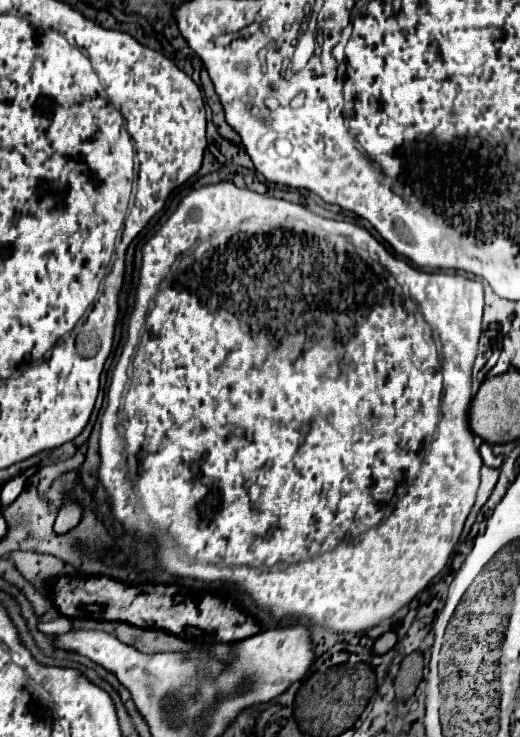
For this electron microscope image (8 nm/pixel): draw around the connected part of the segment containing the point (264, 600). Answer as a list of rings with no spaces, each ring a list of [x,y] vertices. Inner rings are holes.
[[[256,180],[258,192],[249,190],[248,188],[238,188],[235,184],[228,181],[221,181],[219,184],[211,184],[211,186],[203,186],[199,190],[193,190],[191,194],[187,194],[181,204],[177,206],[177,210],[171,214],[171,218],[161,226],[161,230],[145,244],[143,248],[143,266],[141,266],[141,278],[139,278],[139,286],[137,286],[137,302],[135,302],[135,310],[131,314],[131,322],[129,322],[129,338],[127,344],[123,348],[123,354],[117,361],[113,369],[113,378],[111,378],[111,386],[107,392],[107,410],[103,412],[103,420],[101,420],[99,444],[101,444],[101,466],[99,466],[99,478],[103,482],[103,486],[107,488],[109,496],[111,496],[111,506],[113,506],[113,516],[123,522],[123,526],[128,532],[140,532],[145,539],[153,540],[158,546],[156,560],[161,569],[167,570],[169,574],[175,576],[187,576],[187,578],[197,578],[197,580],[205,580],[207,583],[224,582],[235,584],[242,590],[247,590],[251,594],[251,598],[255,600],[257,606],[265,608],[271,612],[273,618],[281,620],[283,616],[305,616],[311,618],[315,624],[331,628],[335,632],[361,632],[361,630],[369,630],[373,626],[377,626],[381,620],[391,618],[395,612],[399,612],[403,606],[407,606],[421,590],[427,588],[427,584],[441,572],[441,566],[445,568],[459,536],[463,530],[463,524],[475,504],[475,494],[479,488],[479,470],[483,466],[483,460],[479,456],[479,450],[473,442],[473,432],[469,430],[469,422],[467,422],[467,412],[469,412],[469,404],[473,398],[471,392],[471,372],[473,372],[473,362],[475,362],[479,338],[481,336],[481,316],[483,316],[483,284],[477,280],[469,280],[465,276],[459,274],[443,274],[443,272],[423,272],[413,268],[411,264],[407,264],[401,258],[395,258],[393,254],[389,254],[385,248],[371,236],[371,234],[361,226],[353,225],[350,222],[336,221],[323,218],[311,212],[304,205],[289,202],[284,199],[271,197],[271,185],[262,183]],[[133,458],[135,464],[131,468],[131,478],[139,496],[139,506],[143,510],[135,508],[135,492],[133,492],[133,484],[127,478],[127,470],[123,470],[126,466],[127,459]]]

